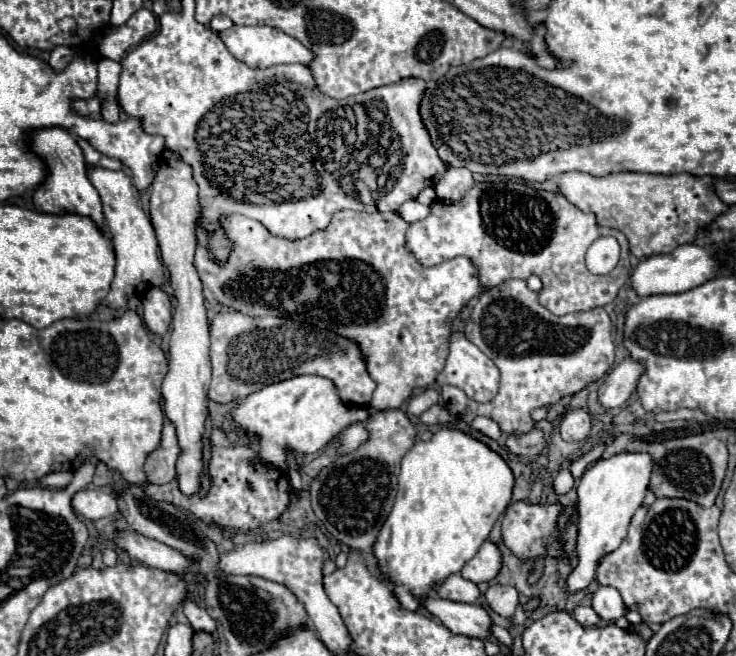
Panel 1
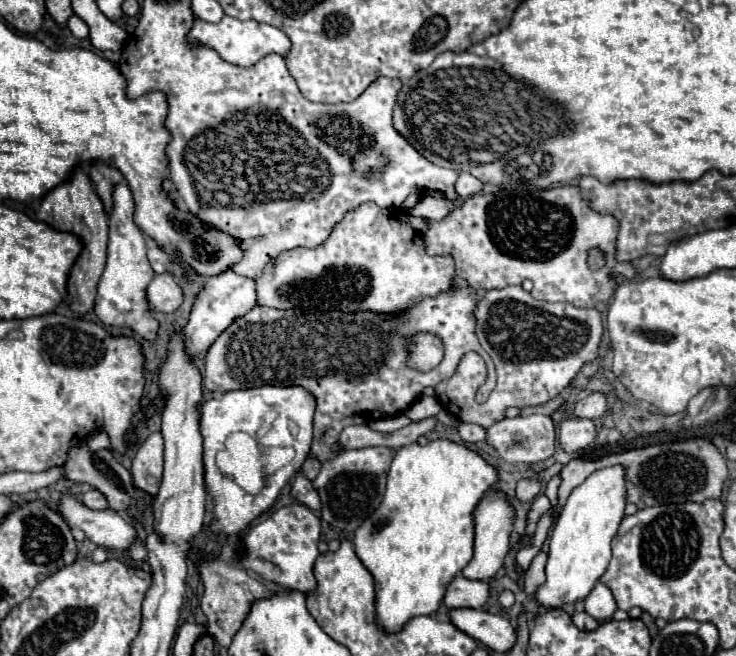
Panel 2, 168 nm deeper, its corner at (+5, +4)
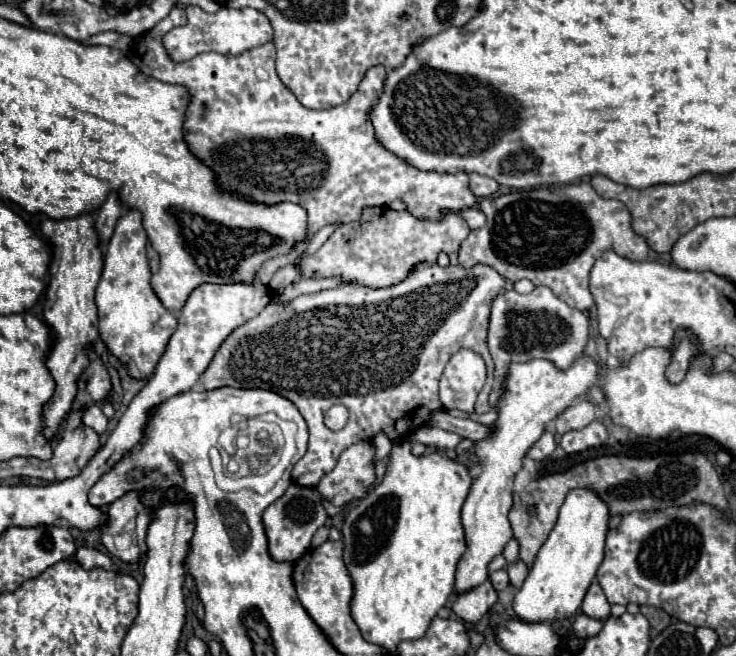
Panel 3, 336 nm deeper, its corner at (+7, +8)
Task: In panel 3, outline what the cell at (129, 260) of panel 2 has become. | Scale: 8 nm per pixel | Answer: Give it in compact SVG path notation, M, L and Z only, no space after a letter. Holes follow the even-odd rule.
M127 207L125 215L121 215L115 225L113 237L107 243L105 267L95 297L101 339L107 343L109 351L127 365L129 375L135 379L143 379L153 373L171 333L177 327L177 317L161 305L149 285L151 271L147 265L145 243L147 235L141 225L141 213Z

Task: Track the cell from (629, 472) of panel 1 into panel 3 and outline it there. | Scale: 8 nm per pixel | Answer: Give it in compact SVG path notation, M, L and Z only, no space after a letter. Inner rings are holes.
M577 487L567 493L553 531L539 549L521 591L515 595L513 609L519 619L531 623L557 621L571 617L581 607L581 601L595 579L597 567L603 561L609 517L609 505L605 505L593 489Z

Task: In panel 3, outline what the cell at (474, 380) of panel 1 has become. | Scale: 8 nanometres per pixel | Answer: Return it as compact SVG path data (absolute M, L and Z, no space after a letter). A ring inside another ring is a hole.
M419 265L405 281L385 289L341 285L337 289L301 295L287 303L269 301L269 305L257 317L237 327L221 343L213 361L203 373L203 385L205 389L217 389L225 385L253 389L255 365L255 389L271 389L291 399L309 425L309 447L293 467L293 481L303 487L315 487L319 479L335 467L341 451L349 445L371 439L379 431L389 433L395 441L427 423L431 413L441 409L441 401L437 397L439 377L449 357L463 347L481 353L487 363L487 383L483 387L483 395L477 397L475 413L489 411L487 395L493 387L493 359L485 339L491 299L503 291L503 285L505 279L487 265L475 265L471 269L453 265L445 269L439 265ZM337 403L349 409L349 425L345 425L341 431L331 431L323 423L323 415L331 405Z

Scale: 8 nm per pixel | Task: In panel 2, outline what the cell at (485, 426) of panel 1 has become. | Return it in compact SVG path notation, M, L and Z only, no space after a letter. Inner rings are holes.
M459 423L459 435L461 435L463 443L479 443L479 441L483 441L483 433L485 433L485 429L479 427L479 425Z

